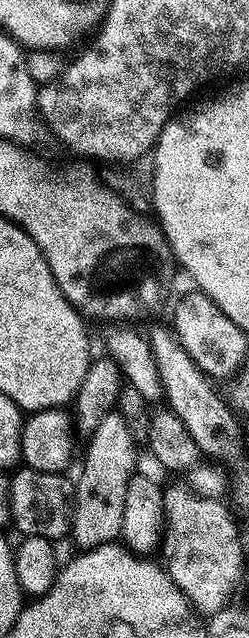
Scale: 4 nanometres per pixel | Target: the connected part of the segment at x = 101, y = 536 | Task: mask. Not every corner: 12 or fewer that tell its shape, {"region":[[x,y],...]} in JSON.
{"region":[[108,413],[90,432],[73,487],[79,549],[122,536],[136,474],[132,424]]}

